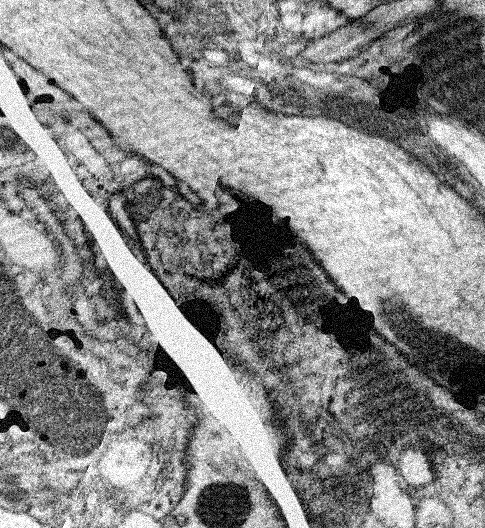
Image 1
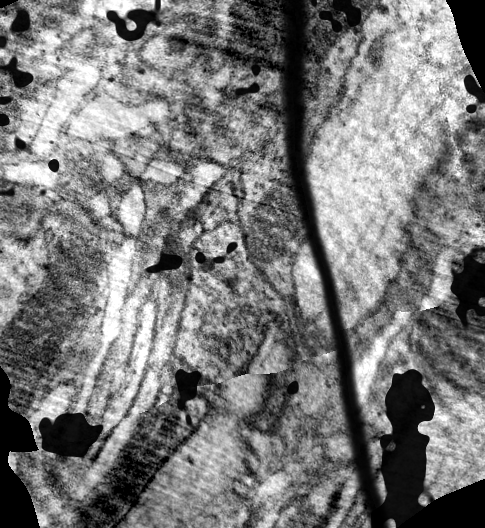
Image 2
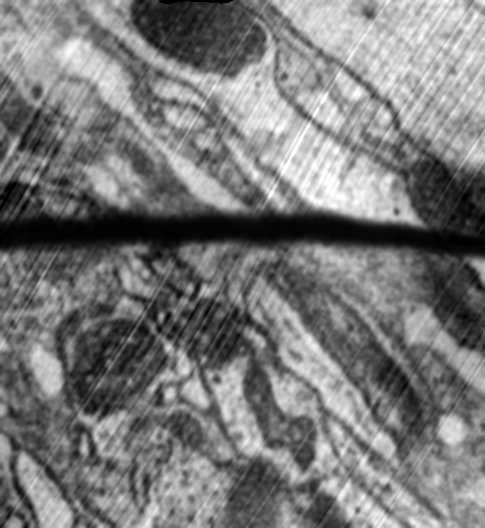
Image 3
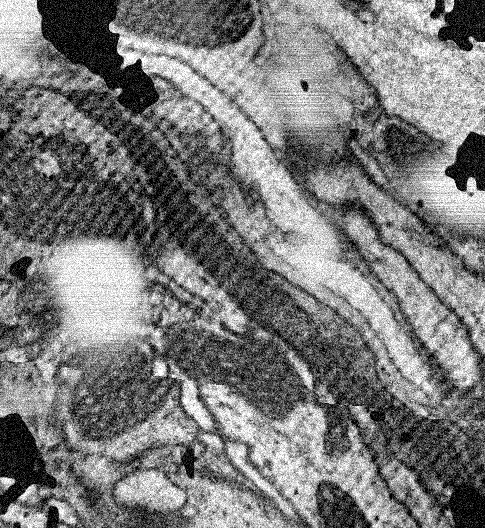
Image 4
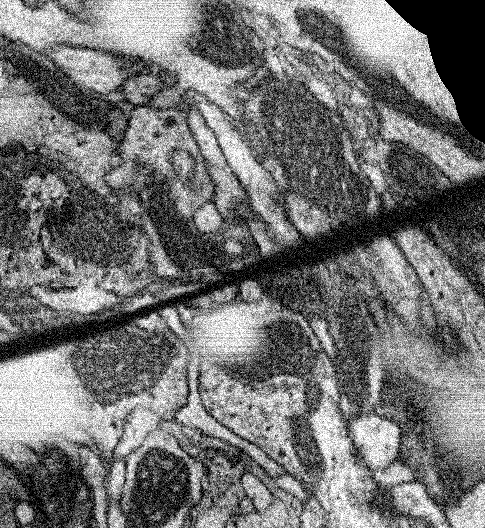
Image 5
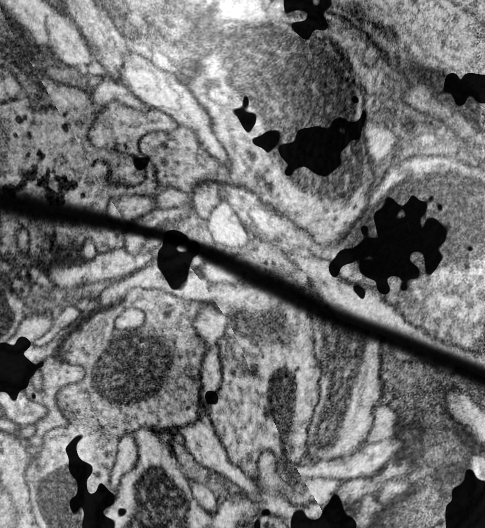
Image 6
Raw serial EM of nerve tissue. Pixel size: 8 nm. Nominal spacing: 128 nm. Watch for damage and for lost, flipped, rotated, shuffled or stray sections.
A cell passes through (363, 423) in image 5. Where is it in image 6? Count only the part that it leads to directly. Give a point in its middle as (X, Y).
(386, 427)

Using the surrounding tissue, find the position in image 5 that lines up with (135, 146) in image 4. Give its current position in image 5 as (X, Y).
(139, 171)

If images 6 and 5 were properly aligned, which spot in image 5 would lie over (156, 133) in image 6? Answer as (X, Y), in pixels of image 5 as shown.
(166, 149)

